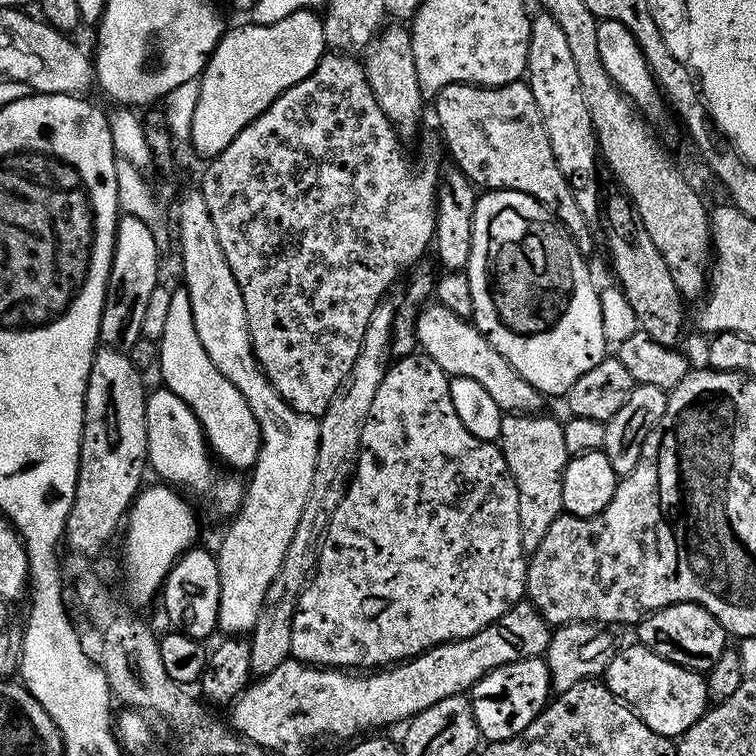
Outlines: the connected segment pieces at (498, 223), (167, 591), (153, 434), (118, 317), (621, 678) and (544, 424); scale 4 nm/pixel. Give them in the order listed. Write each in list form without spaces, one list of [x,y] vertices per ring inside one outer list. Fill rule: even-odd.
[[[494,188],[477,195],[474,218],[472,219],[470,258],[466,269],[466,275],[470,282],[470,298],[472,299],[471,319],[477,330],[486,338],[486,342],[490,342],[490,346],[494,346],[494,350],[498,350],[498,354],[502,354],[502,358],[506,358],[506,362],[510,362],[510,366],[514,366],[514,370],[518,370],[518,374],[522,374],[522,378],[526,378],[526,382],[530,382],[530,386],[537,388],[545,397],[563,397],[567,394],[570,386],[574,386],[574,382],[578,382],[578,378],[582,378],[582,374],[586,374],[586,370],[598,366],[598,362],[604,360],[610,348],[610,343],[603,334],[598,285],[596,286],[592,281],[592,272],[584,260],[587,260],[585,253],[581,252],[572,235],[564,229],[556,213],[544,204],[538,203],[530,194],[509,188]]]
[[[193,546],[172,563],[168,577],[164,579],[162,597],[164,612],[173,629],[184,633],[192,640],[207,641],[207,636],[218,628],[218,602],[220,601],[220,579],[215,555],[201,546]]]
[[[159,387],[149,391],[146,396],[146,430],[148,431],[148,463],[151,471],[156,471],[161,481],[169,486],[175,486],[185,493],[196,492],[196,496],[212,512],[217,512],[225,518],[231,517],[238,509],[244,498],[245,485],[240,484],[232,476],[223,476],[221,469],[214,463],[210,455],[208,442],[204,438],[204,431],[200,429],[200,423],[196,415],[174,394],[169,388]]]
[[[136,214],[121,215],[120,223],[116,225],[114,258],[100,319],[99,343],[103,347],[127,350],[142,338],[142,317],[146,311],[146,302],[158,287],[159,280],[156,279],[160,276],[160,256],[162,250],[156,245],[156,233],[149,221],[141,220]]]
[[[632,642],[629,648],[621,647],[617,651],[616,657],[608,664],[603,679],[608,689],[629,705],[633,712],[637,712],[642,722],[650,726],[650,730],[669,738],[680,737],[710,707],[708,681],[701,673],[674,662],[666,662],[666,658],[658,658],[658,654],[639,642]]]
[[[514,412],[500,417],[498,443],[514,478],[514,486],[518,486],[518,526],[522,530],[522,546],[528,554],[542,543],[546,530],[550,530],[550,525],[564,512],[562,478],[570,453],[563,423],[544,415]]]

